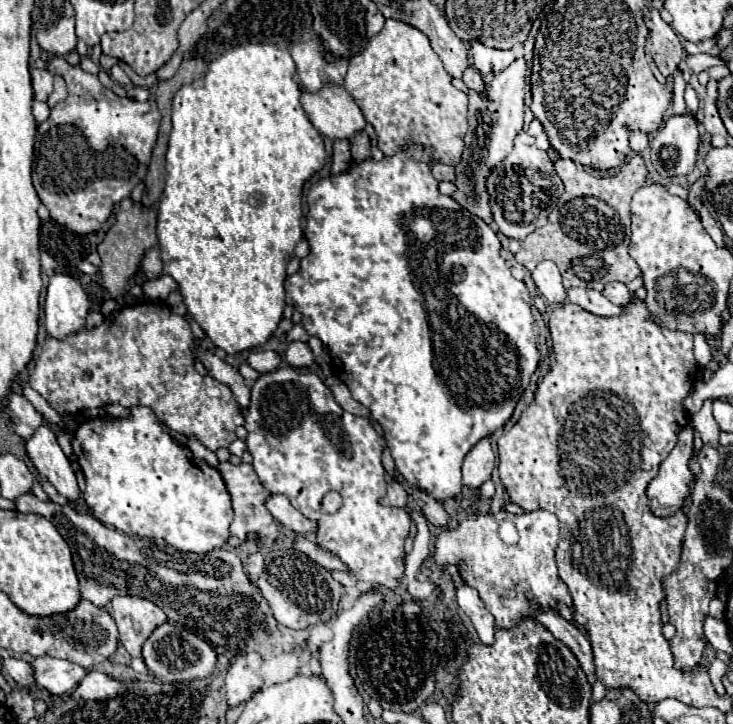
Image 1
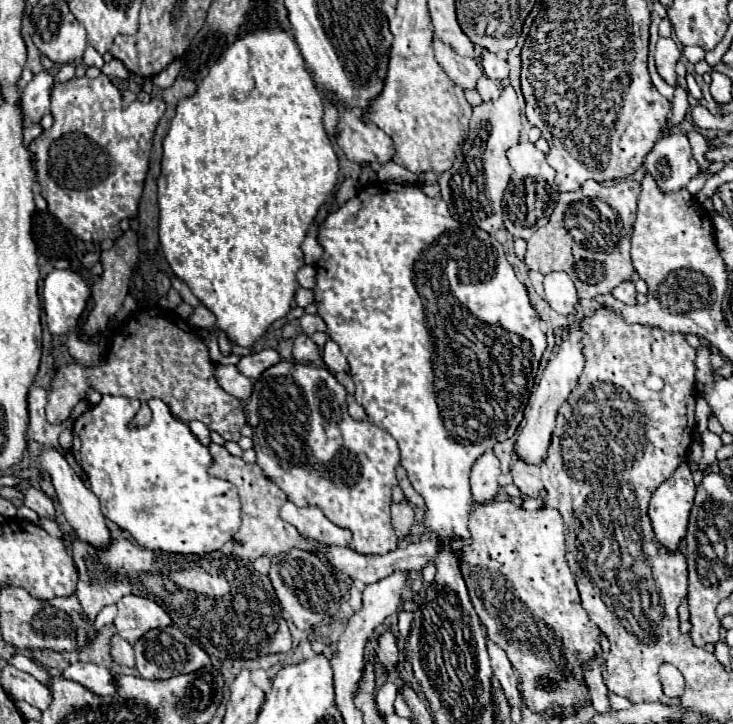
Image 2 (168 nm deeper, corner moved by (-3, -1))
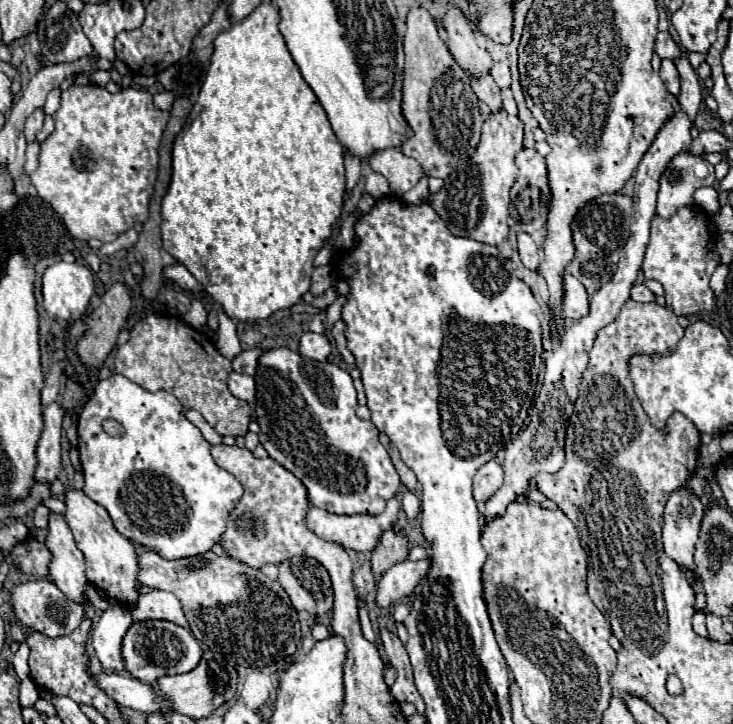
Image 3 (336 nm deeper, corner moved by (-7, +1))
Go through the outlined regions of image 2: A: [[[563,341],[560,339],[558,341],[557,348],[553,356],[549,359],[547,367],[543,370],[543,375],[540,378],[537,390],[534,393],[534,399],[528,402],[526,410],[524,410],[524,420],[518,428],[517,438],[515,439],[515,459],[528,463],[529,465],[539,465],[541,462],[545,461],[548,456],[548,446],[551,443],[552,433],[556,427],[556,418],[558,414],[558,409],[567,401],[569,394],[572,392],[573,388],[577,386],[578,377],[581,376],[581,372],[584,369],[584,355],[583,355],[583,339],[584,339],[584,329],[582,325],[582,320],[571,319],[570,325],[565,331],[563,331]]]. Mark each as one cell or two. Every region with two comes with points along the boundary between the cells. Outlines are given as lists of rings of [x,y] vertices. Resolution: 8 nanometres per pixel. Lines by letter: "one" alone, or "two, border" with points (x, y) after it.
A: one

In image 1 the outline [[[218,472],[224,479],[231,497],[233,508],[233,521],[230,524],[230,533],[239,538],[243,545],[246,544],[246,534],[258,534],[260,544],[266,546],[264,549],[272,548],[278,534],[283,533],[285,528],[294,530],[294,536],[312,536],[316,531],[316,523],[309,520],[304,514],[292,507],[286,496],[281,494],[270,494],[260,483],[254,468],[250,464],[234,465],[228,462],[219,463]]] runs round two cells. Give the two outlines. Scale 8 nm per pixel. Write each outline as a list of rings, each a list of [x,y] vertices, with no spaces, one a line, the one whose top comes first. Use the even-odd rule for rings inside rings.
[[[228,462],[219,463],[217,467],[218,472],[224,479],[226,487],[231,497],[231,504],[233,508],[233,521],[230,524],[230,533],[239,538],[243,545],[246,544],[246,534],[258,534],[260,544],[266,546],[264,549],[272,548],[274,540],[278,538],[278,534],[283,533],[279,522],[274,520],[270,515],[270,511],[266,509],[266,499],[270,497],[270,492],[262,486],[254,468],[250,464],[234,465]]]
[[[271,494],[265,503],[266,509],[274,520],[279,522],[280,528],[294,530],[294,536],[312,536],[316,531],[316,523],[309,520],[304,514],[292,507],[286,496],[281,494]]]

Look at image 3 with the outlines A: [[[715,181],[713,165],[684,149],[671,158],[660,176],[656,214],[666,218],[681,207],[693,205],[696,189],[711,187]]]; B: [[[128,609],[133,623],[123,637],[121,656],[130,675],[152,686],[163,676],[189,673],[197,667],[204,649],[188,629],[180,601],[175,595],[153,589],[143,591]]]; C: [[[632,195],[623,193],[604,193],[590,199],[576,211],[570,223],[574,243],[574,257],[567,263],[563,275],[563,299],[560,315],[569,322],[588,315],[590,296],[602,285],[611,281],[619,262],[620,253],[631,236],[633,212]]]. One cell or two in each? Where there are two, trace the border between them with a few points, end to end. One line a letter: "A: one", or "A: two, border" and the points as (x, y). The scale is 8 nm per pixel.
A: one
B: two, border (133, 623), (148, 619), (163, 619), (186, 627)
C: two, border (564, 272), (572, 274), (582, 284), (589, 296)

